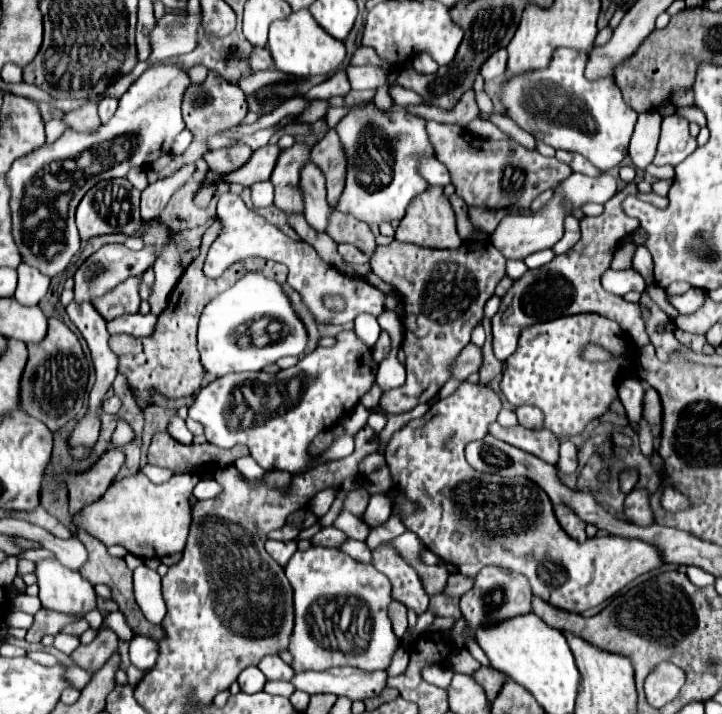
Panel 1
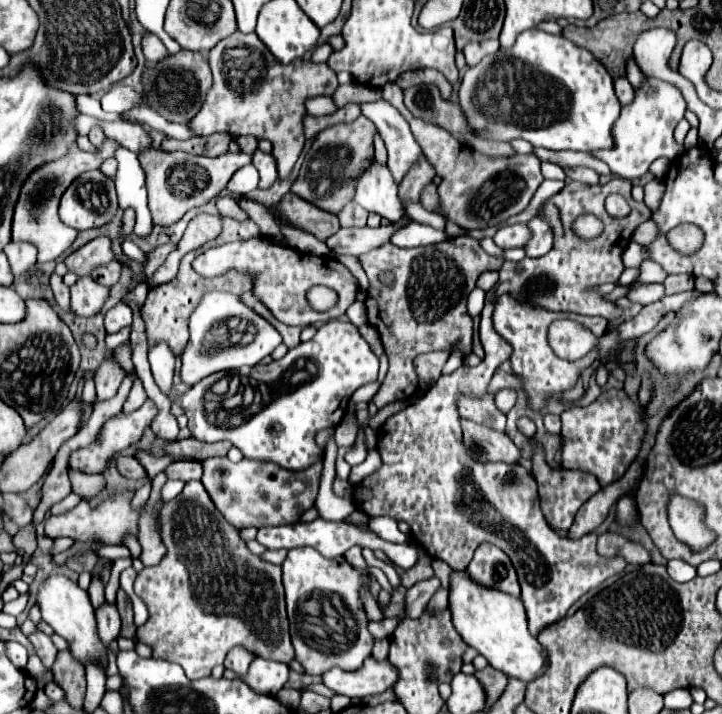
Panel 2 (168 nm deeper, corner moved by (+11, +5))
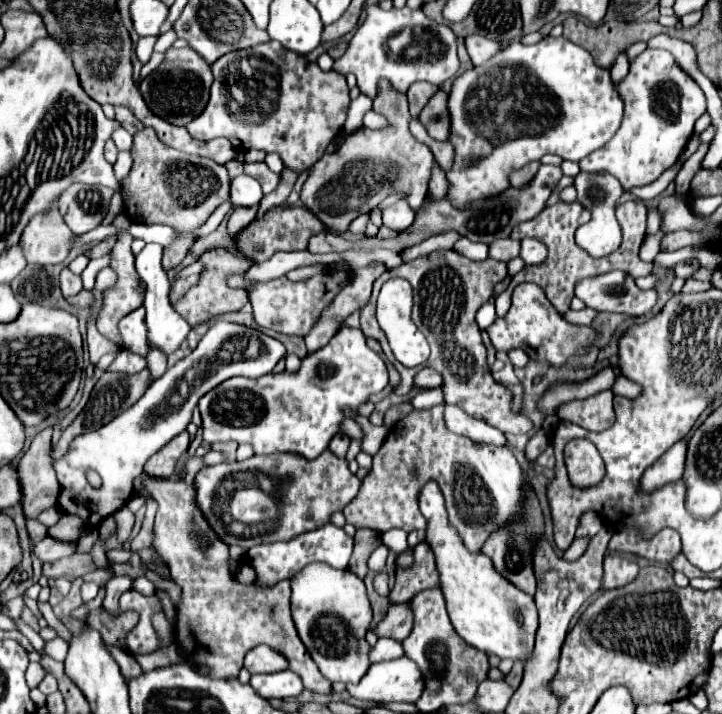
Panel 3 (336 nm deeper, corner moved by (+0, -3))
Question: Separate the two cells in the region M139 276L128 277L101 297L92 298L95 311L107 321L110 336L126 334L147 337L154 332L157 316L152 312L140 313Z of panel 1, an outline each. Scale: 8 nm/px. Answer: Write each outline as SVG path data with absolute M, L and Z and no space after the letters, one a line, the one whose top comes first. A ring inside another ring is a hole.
M139 276L128 277L101 297L92 298L92 306L106 321L120 315L137 313L141 304L139 284Z
M152 312L120 315L107 321L107 331L110 336L126 334L132 337L147 337L154 332L157 316Z

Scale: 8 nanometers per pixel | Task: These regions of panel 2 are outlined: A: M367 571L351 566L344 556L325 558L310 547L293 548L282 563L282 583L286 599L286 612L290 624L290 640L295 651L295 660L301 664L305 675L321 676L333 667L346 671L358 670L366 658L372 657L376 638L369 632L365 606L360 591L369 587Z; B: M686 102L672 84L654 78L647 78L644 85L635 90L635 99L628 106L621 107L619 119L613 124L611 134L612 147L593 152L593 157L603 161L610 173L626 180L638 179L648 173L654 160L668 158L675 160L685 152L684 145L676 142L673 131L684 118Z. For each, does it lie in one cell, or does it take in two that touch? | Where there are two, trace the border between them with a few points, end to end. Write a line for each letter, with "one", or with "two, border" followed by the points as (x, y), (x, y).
A: one
B: one

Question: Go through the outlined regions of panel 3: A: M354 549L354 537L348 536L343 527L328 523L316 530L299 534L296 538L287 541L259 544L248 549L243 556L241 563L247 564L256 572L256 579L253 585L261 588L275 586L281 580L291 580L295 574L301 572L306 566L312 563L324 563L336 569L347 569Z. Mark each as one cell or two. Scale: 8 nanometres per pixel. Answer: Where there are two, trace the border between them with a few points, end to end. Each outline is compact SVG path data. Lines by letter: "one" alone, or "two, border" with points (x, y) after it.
A: one

